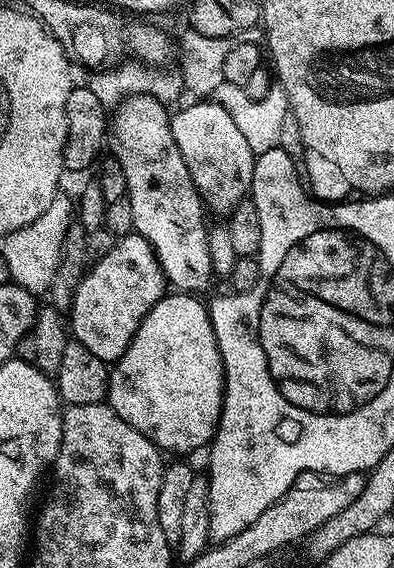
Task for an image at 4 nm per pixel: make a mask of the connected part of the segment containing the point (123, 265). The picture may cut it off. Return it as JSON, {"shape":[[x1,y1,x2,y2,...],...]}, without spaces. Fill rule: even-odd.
{"shape":[[137,233,123,235,108,257,93,264,80,281,68,312,69,330,84,349,96,353,106,364,113,364,128,349,140,321,167,291,166,274,150,242]]}

